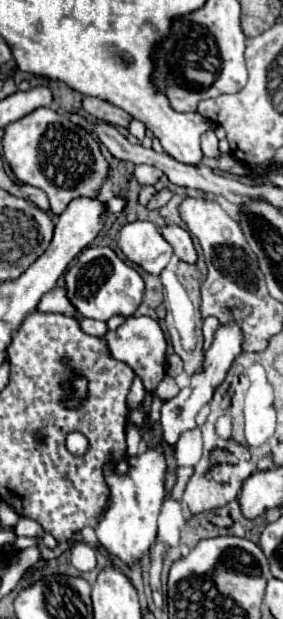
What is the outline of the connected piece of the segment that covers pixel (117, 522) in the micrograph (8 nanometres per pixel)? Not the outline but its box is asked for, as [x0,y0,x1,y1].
[95,448,165,566]

